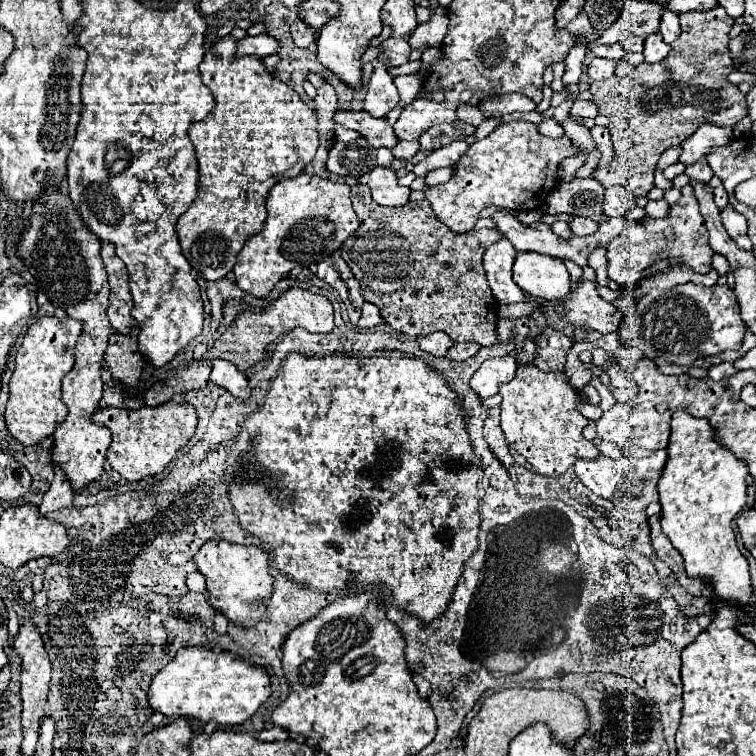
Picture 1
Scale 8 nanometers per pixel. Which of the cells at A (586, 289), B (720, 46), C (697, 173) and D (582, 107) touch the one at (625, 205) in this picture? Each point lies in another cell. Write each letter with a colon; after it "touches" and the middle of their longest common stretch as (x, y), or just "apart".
A: apart
B: touches (623, 187)
C: apart
D: apart

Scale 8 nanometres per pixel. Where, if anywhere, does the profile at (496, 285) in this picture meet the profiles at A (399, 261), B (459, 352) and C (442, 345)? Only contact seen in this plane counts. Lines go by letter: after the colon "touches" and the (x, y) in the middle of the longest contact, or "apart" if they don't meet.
A: touches (485, 273)
B: apart
C: apart

